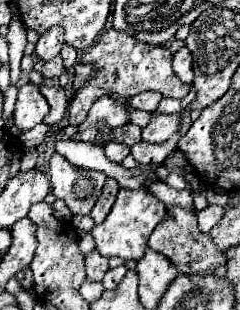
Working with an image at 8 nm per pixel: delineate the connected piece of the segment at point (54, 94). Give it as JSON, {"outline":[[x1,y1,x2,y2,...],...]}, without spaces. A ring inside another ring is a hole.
{"outline":[[40,85,40,91,46,97,46,101,50,103,50,113,46,115,44,123,48,123,48,125,60,123,66,115,66,107,68,107,68,97,66,97,64,89,60,85,52,85,52,87]]}

